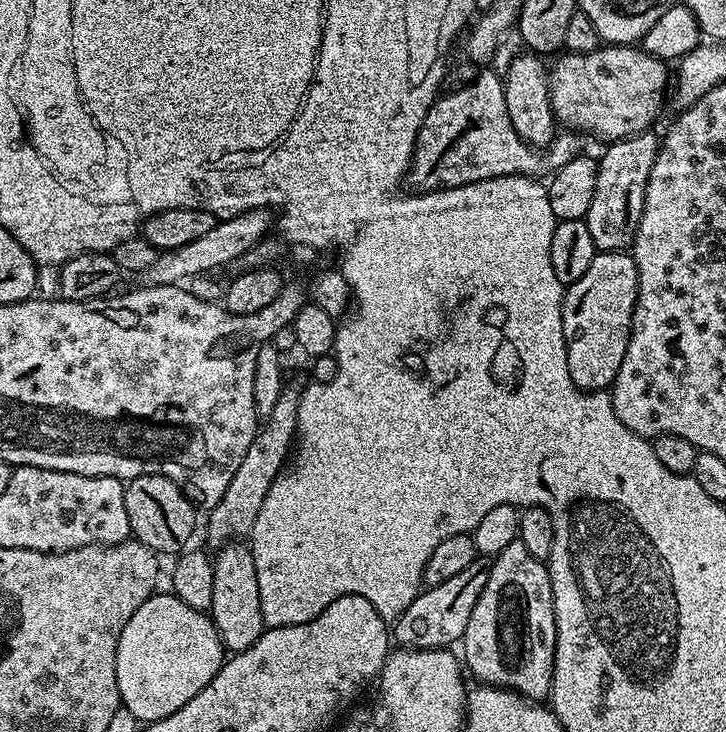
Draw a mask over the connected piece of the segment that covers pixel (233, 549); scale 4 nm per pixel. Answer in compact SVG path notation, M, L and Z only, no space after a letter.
M229 542L219 549L212 560L214 574L213 602L210 615L229 653L250 650L266 631L264 599L258 594L258 574L254 570L252 549L244 542Z

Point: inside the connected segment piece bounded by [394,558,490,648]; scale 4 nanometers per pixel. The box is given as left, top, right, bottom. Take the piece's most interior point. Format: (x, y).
(437, 617)

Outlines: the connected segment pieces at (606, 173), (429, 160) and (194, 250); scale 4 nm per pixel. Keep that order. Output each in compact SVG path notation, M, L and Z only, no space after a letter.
M652 130L640 132L624 140L614 140L607 145L604 157L599 157L596 169L598 182L594 186L594 202L586 217L590 226L590 238L594 238L597 249L602 252L619 252L627 249L636 238L642 218L646 182L654 162L658 158L661 137Z
M484 70L477 80L472 80L469 84L464 84L461 88L456 88L453 92L448 92L435 99L429 108L429 112L425 116L425 121L422 122L421 128L417 132L416 148L413 150L411 168L408 169L406 175L407 183L412 183L413 189L419 190L421 193L432 192L436 189L444 188L461 188L470 183L482 182L486 179L502 178L503 176L530 176L535 177L536 172L540 172L544 168L544 160L539 151L533 145L527 144L522 138L518 138L518 130L514 130L514 126L510 126L510 114L506 114L506 98L504 97L504 81L495 71Z
M255 208L249 212L238 214L236 217L221 219L216 227L210 229L202 238L194 242L186 242L186 246L176 248L173 252L163 252L157 255L154 266L149 268L146 276L154 284L179 284L183 285L192 276L203 276L215 273L215 268L227 269L238 258L238 254L246 254L250 246L254 246L260 240L273 231L274 216L267 208Z

